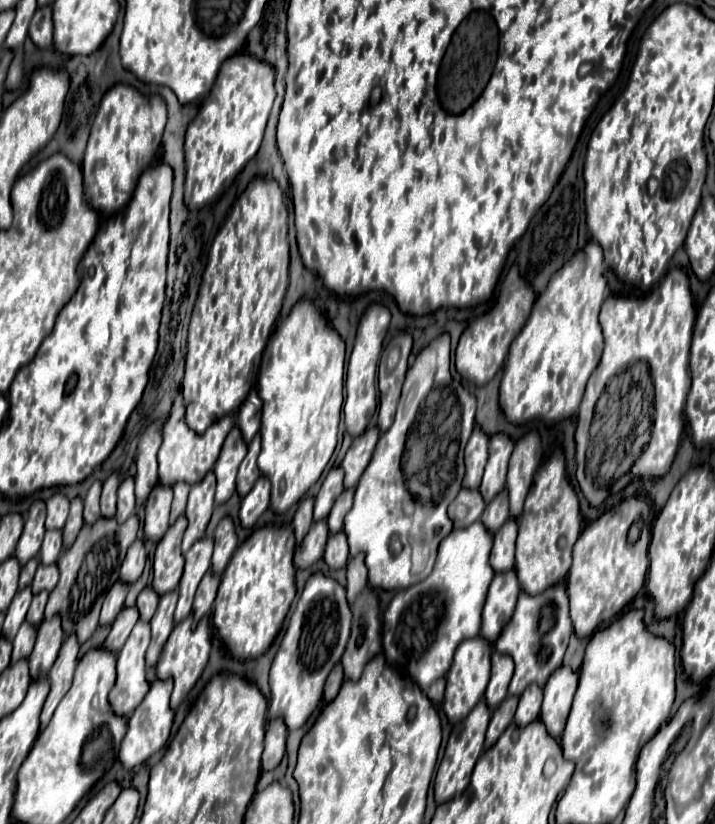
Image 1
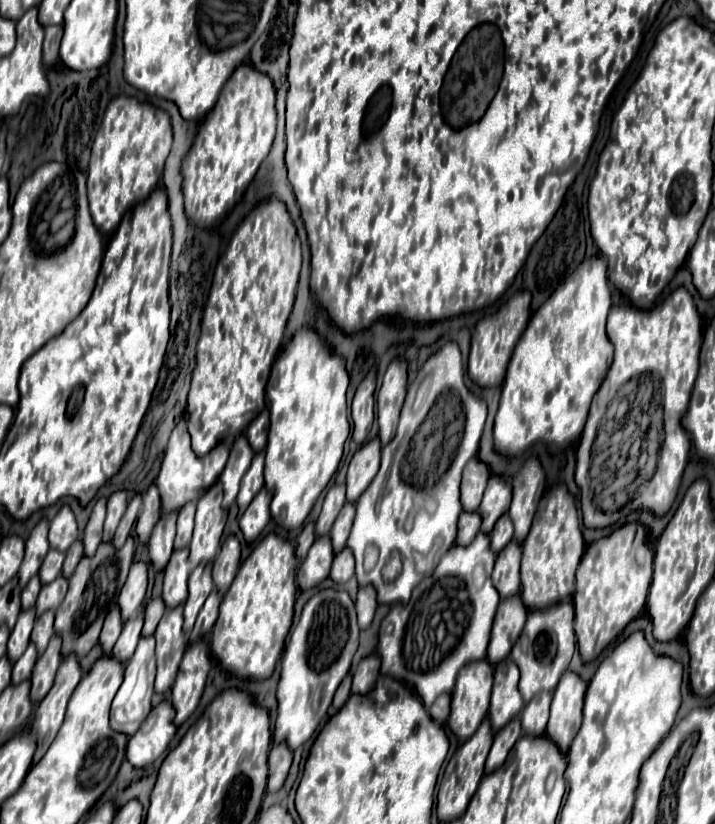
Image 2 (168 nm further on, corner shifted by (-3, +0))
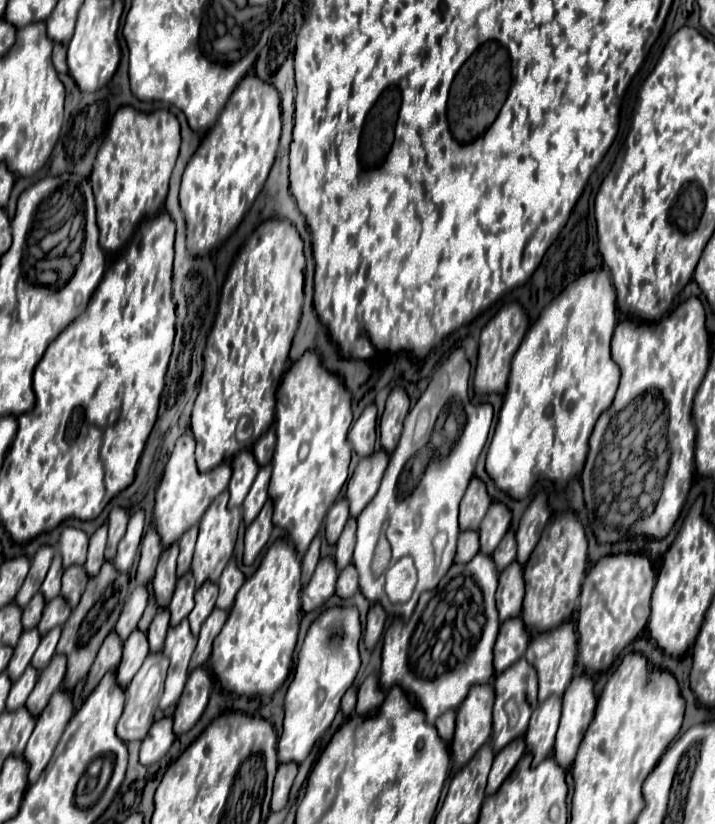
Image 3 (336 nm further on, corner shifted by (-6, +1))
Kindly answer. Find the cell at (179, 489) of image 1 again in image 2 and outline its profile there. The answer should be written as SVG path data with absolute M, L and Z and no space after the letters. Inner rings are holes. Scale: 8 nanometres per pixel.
M190 501L178 513L178 533L176 533L174 549L184 549L184 547L190 545L192 531L194 531L194 513L196 513L196 503L194 501Z

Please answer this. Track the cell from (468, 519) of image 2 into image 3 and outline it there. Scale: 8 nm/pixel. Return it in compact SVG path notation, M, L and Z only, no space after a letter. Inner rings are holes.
M463 530L459 534L455 562L465 564L467 560L471 560L471 556L475 556L475 552L479 552L479 532L477 530Z

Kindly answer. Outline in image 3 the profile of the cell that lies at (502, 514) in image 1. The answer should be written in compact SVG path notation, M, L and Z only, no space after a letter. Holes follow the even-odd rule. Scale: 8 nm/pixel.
M509 528L507 534L503 536L501 544L495 548L493 552L493 560L497 564L497 570L501 572L507 564L511 564L511 560L515 560L515 552L517 552L517 544L515 544L515 530Z

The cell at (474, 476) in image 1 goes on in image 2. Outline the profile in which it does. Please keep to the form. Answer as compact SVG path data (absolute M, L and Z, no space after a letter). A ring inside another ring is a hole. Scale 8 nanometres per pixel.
M472 457L472 461L468 461L468 465L464 467L462 475L460 503L464 511L478 511L488 479L490 479L488 467L482 461L478 461L478 457Z

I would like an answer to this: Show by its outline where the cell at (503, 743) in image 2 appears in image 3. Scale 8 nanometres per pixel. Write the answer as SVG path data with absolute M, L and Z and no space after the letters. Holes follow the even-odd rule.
M523 736L515 738L511 744L507 744L507 748L503 748L503 750L499 750L495 754L493 768L491 768L489 780L487 780L487 794L497 792L501 782L509 776L509 772L515 768L515 764L519 762L519 758L523 754L525 754L525 740L523 740Z

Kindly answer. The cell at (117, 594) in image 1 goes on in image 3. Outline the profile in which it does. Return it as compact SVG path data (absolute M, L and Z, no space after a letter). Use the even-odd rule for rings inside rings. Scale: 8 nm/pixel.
M113 630L101 644L99 648L99 654L91 666L91 672L87 674L87 682L85 682L85 688L83 688L83 698L99 684L99 680L103 678L105 672L109 670L115 670L121 662L121 648L123 648L123 642L119 638L119 634Z

